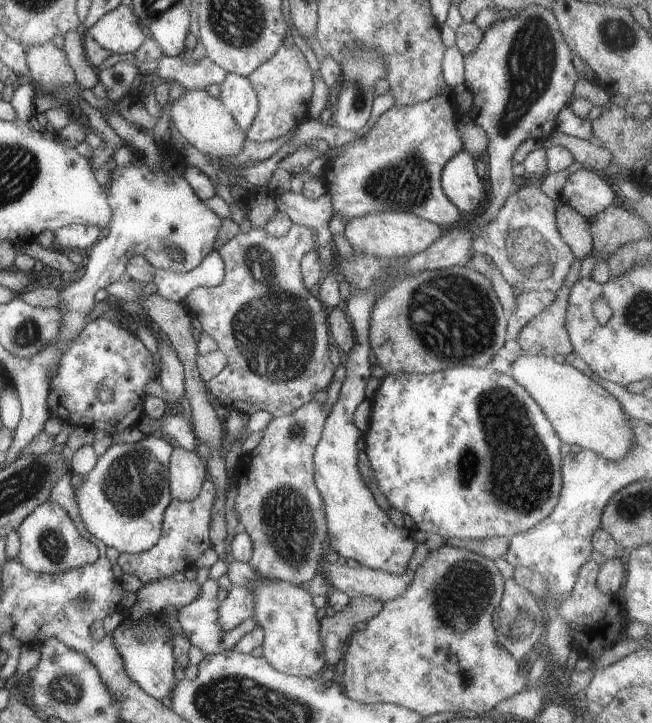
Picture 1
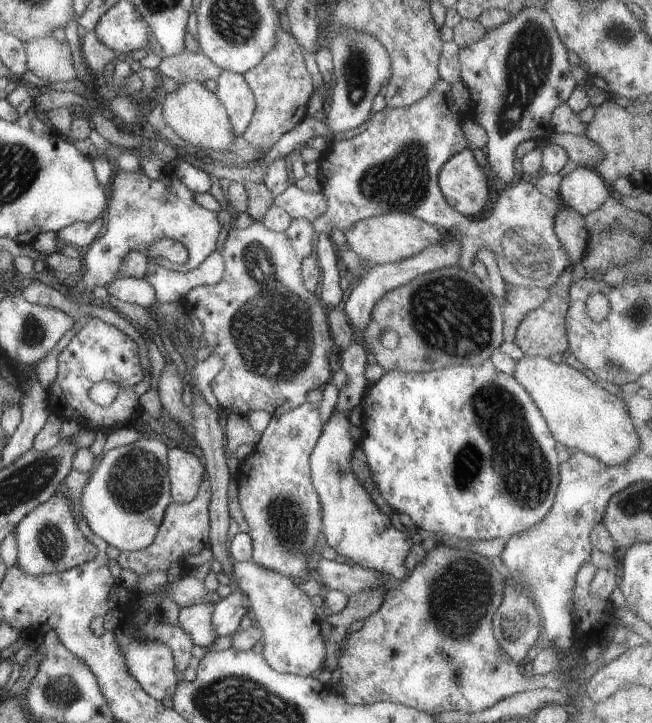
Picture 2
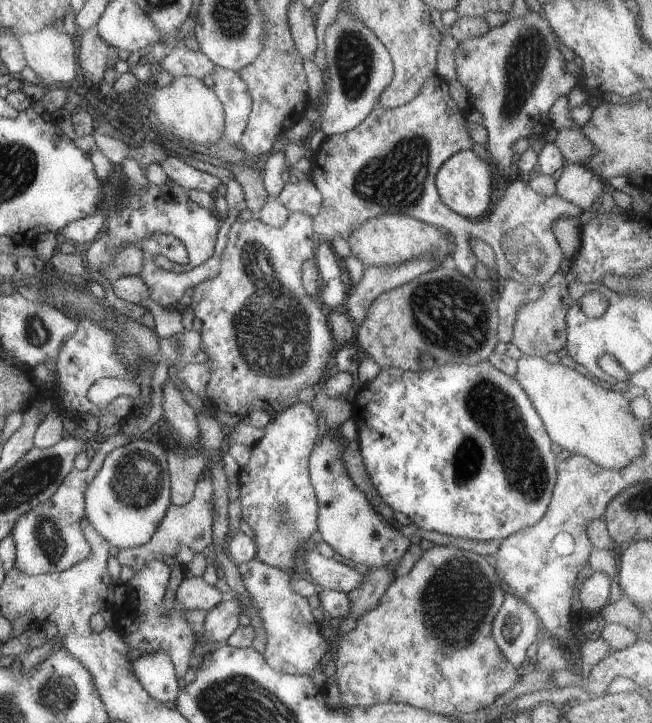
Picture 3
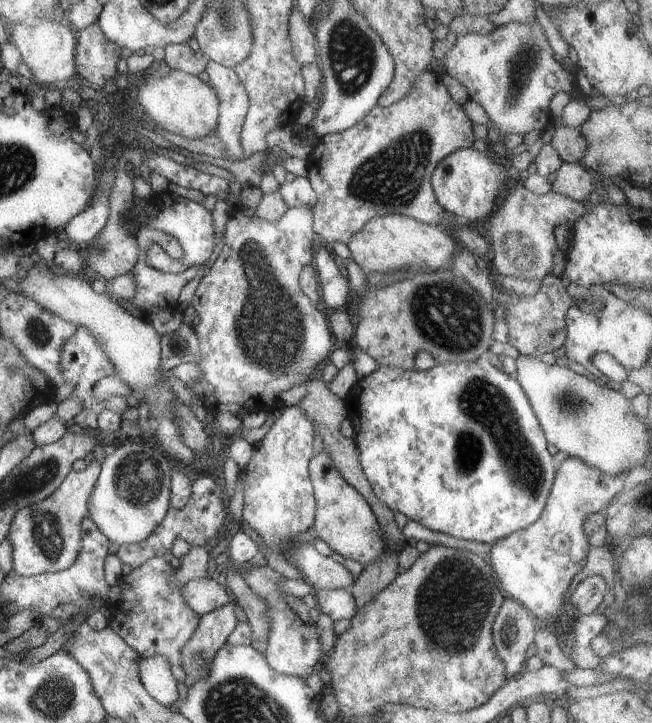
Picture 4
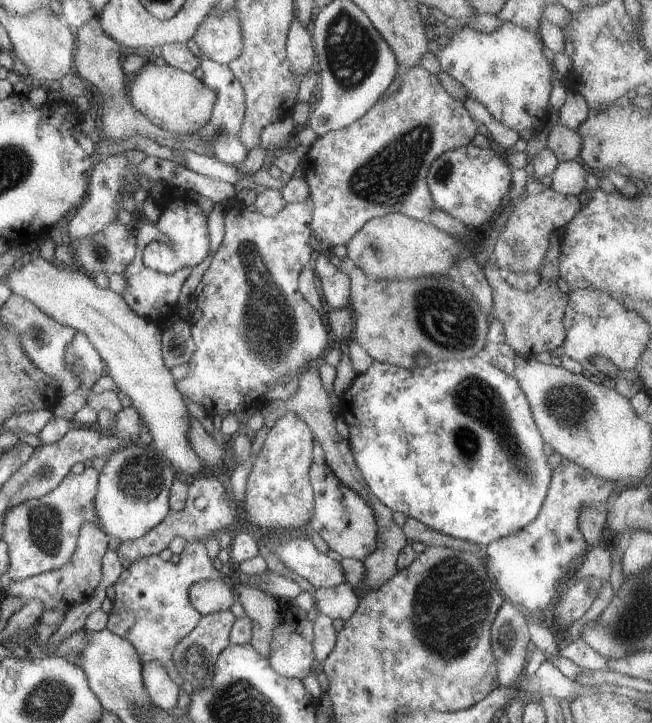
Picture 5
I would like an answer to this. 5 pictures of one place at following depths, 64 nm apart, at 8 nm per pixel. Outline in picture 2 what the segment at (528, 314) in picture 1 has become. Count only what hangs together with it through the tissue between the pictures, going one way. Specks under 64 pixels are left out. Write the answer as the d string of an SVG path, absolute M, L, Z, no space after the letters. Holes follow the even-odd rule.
M508 285L508 294L506 302L501 302L500 308L504 314L504 341L510 342L515 340L516 329L524 316L544 304L550 296L549 291L541 288L516 288Z

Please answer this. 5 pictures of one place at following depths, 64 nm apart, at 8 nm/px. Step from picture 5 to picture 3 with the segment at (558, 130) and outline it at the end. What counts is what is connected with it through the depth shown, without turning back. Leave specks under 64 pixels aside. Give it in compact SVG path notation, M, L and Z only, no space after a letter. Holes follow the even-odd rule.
M560 130L557 132L554 144L560 148L567 163L587 165L594 156L594 144L584 136L581 130Z

